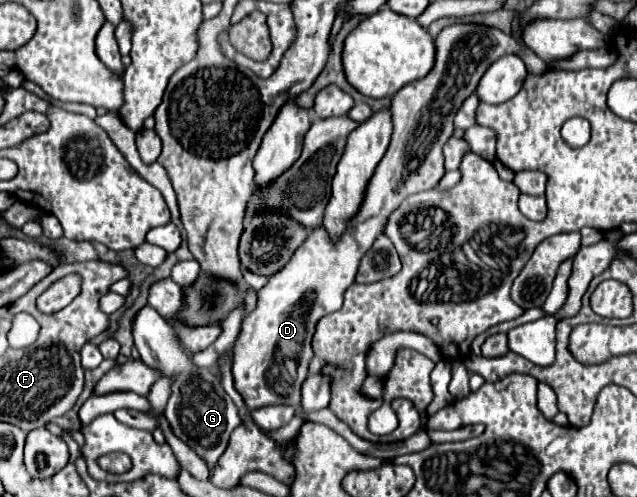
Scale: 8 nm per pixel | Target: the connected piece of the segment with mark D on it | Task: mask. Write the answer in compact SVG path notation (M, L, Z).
M457 22L445 26L435 38L435 48L435 66L431 72L409 86L403 86L391 100L391 144L379 162L379 168L375 168L375 176L371 176L367 184L367 196L363 198L359 212L347 222L345 234L339 240L331 240L323 226L313 230L295 250L289 264L269 276L267 284L259 290L257 308L243 318L241 334L233 346L233 380L235 390L243 396L249 410L271 404L297 406L301 402L301 384L313 356L311 338L315 324L321 316L343 306L343 292L355 282L359 260L377 236L385 232L391 212L395 212L407 196L431 190L439 184L445 174L441 148L453 134L453 116L463 100L475 92L477 82L489 64L503 54L517 54L523 58L528 73L547 70L545 62L529 48L521 46L513 36L483 24Z

